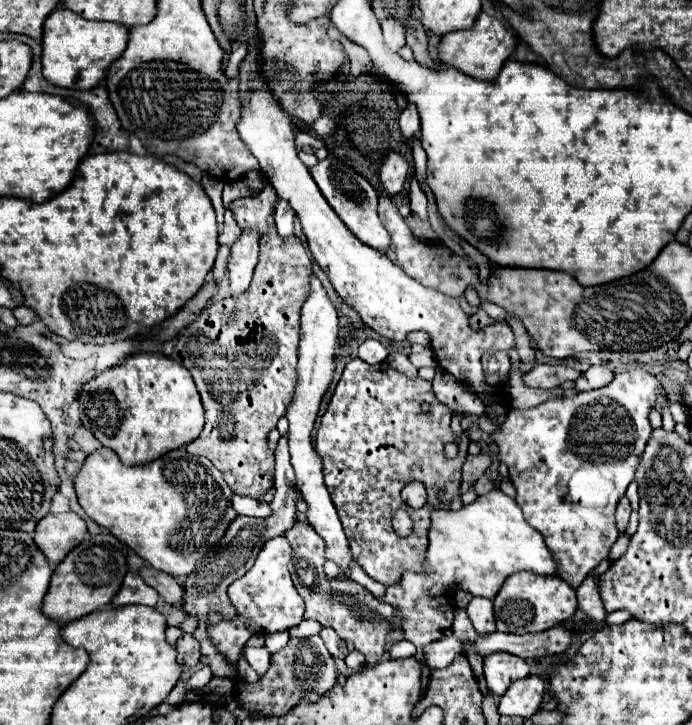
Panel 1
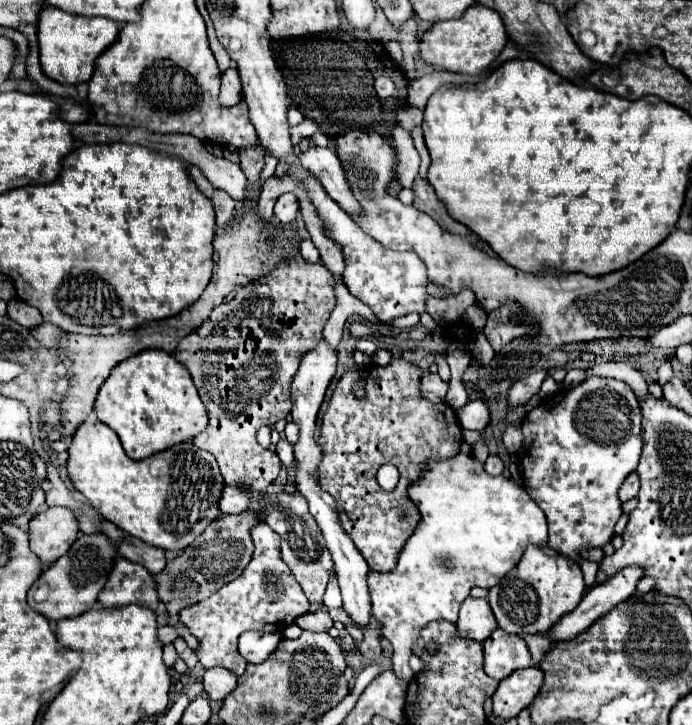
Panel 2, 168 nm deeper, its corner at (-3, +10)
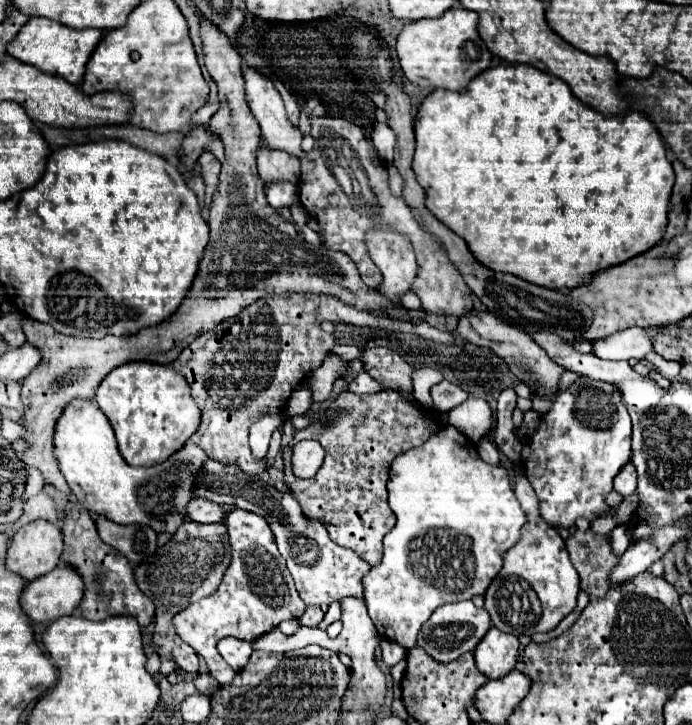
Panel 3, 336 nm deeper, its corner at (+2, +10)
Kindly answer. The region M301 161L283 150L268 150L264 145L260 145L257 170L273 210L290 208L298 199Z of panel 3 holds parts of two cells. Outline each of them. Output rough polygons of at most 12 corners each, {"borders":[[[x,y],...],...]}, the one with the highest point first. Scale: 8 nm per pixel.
{"borders":[[[260,145],[257,170],[263,185],[301,182],[301,159]],[[290,182],[265,185],[273,210],[290,208],[299,187]]]}

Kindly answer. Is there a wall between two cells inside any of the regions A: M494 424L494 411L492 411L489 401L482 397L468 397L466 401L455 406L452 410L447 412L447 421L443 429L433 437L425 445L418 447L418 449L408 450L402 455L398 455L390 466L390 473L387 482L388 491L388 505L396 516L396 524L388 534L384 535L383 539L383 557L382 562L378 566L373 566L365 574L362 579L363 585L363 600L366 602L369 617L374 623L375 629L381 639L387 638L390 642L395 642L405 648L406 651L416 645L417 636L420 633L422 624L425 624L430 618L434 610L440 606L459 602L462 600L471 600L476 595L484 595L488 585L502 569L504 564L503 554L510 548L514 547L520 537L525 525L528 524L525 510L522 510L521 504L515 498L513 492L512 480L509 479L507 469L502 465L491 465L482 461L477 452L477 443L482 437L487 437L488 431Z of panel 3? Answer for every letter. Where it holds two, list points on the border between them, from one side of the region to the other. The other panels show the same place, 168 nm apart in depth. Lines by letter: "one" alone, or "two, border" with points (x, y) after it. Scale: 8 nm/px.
A: two, border (445, 424), (452, 425), (476, 443)

